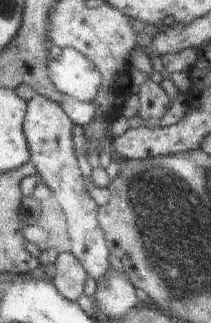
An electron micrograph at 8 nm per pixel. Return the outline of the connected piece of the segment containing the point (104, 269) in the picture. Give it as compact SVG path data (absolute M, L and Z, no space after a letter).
M37 93L27 101L24 133L31 150L31 162L36 166L36 175L52 190L67 218L67 234L71 241L69 250L82 262L89 276L98 282L111 269L111 249L104 229L99 228L100 222L97 222L97 203L88 193L88 184L77 162L78 157L74 150L75 132L76 126L59 102Z

